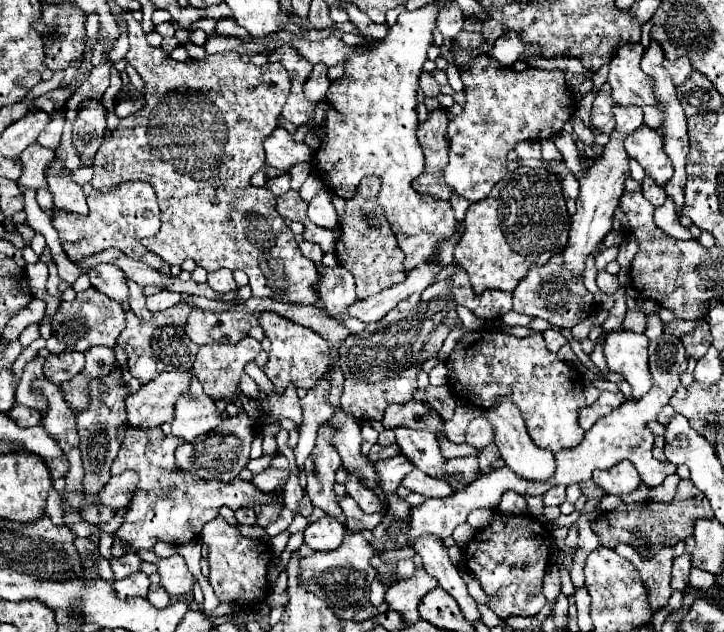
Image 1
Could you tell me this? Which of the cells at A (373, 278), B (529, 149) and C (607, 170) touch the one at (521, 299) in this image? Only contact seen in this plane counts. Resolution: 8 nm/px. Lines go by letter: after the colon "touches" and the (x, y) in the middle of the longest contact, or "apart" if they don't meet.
A: apart
B: apart
C: touches (567, 269)

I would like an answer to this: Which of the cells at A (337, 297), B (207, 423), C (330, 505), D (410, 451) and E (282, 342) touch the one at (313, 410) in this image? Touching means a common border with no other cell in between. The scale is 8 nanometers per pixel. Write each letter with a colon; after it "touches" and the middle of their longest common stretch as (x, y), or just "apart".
A: apart
B: apart
C: touches (314, 442)
D: apart
E: touches (317, 382)

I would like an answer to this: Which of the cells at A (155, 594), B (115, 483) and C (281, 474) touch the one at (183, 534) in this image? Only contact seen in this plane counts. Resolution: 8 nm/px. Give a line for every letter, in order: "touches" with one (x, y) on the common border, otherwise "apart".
A: apart
B: touches (136, 484)
C: touches (260, 489)

